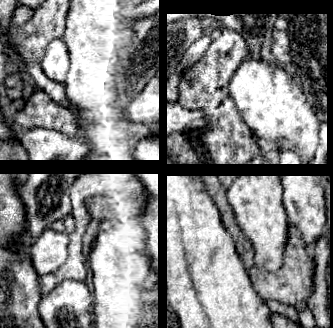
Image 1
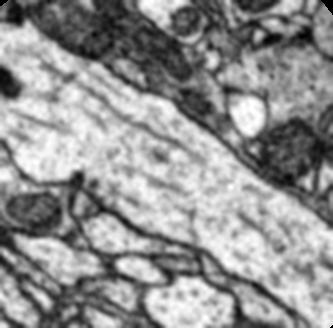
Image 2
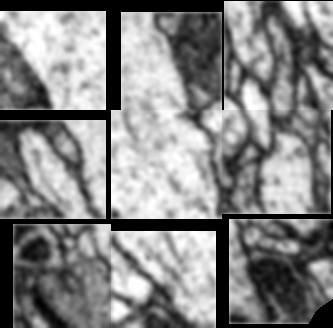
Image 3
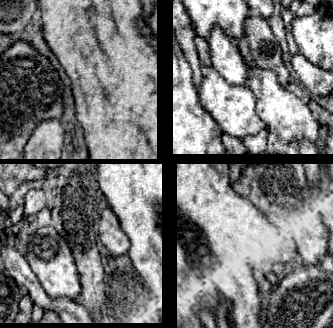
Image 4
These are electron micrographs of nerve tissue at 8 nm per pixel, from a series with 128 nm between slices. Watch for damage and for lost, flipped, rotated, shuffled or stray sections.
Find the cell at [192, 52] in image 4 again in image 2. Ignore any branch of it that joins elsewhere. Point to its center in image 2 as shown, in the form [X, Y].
[258, 307]

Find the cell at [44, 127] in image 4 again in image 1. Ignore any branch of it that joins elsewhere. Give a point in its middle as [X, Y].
[54, 64]

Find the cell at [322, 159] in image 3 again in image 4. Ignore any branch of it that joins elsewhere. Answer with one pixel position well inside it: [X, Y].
[320, 82]

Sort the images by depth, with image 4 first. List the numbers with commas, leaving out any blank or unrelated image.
4, 2, 3, 1

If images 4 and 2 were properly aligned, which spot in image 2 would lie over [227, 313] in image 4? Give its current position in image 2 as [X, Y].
[4, 91]

